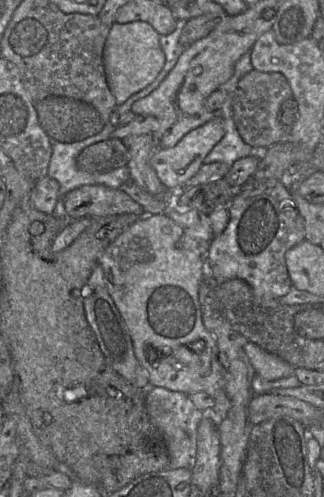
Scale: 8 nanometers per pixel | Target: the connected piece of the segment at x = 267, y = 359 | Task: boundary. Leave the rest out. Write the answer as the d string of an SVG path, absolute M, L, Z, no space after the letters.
M250 341L243 349L256 374L263 379L277 380L294 374L295 367Z

